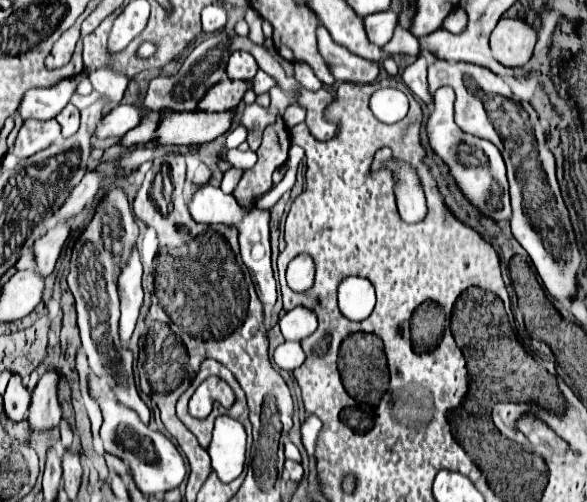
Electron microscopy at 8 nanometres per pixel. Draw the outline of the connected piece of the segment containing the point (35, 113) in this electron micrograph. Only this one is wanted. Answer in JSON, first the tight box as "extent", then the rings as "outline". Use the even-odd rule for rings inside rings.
{"extent":[20,77,82,119],"outline":[[[72,77],[60,81],[58,87],[30,89],[20,103],[22,119],[54,119],[68,105],[80,81],[82,77]]]}

